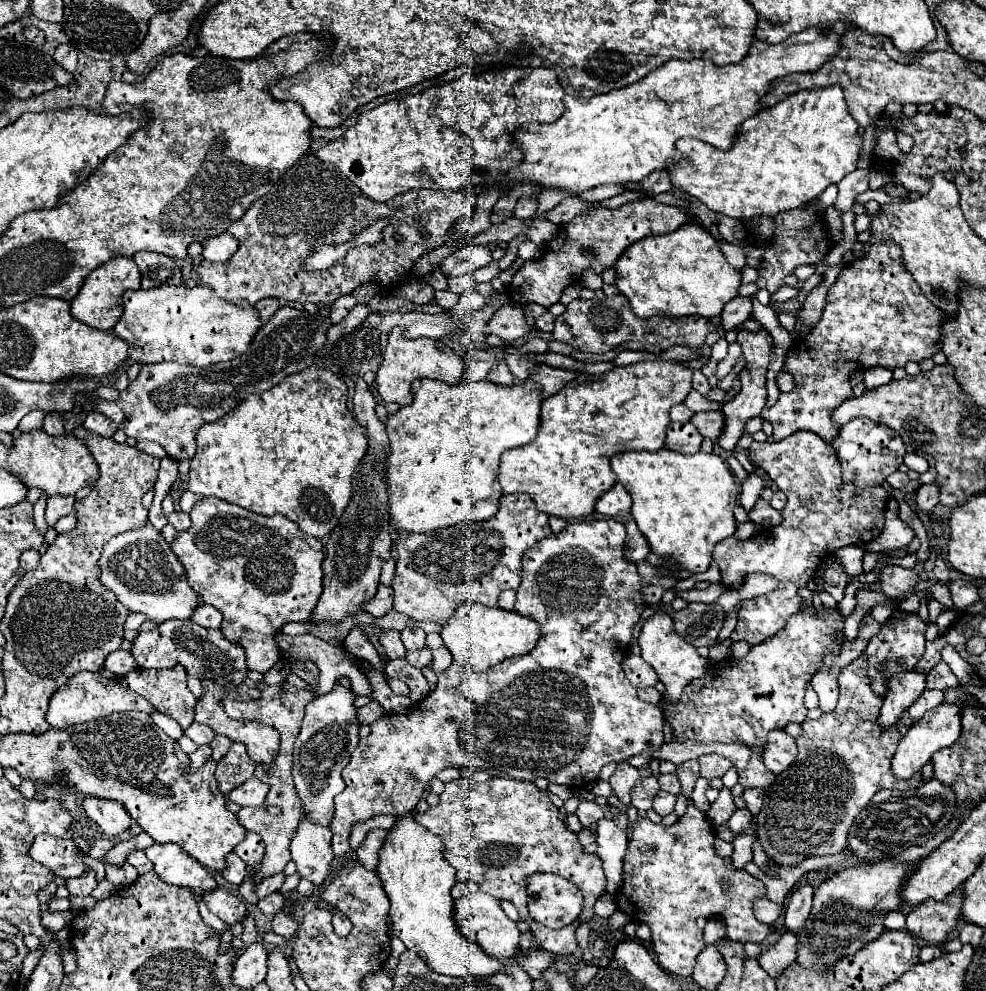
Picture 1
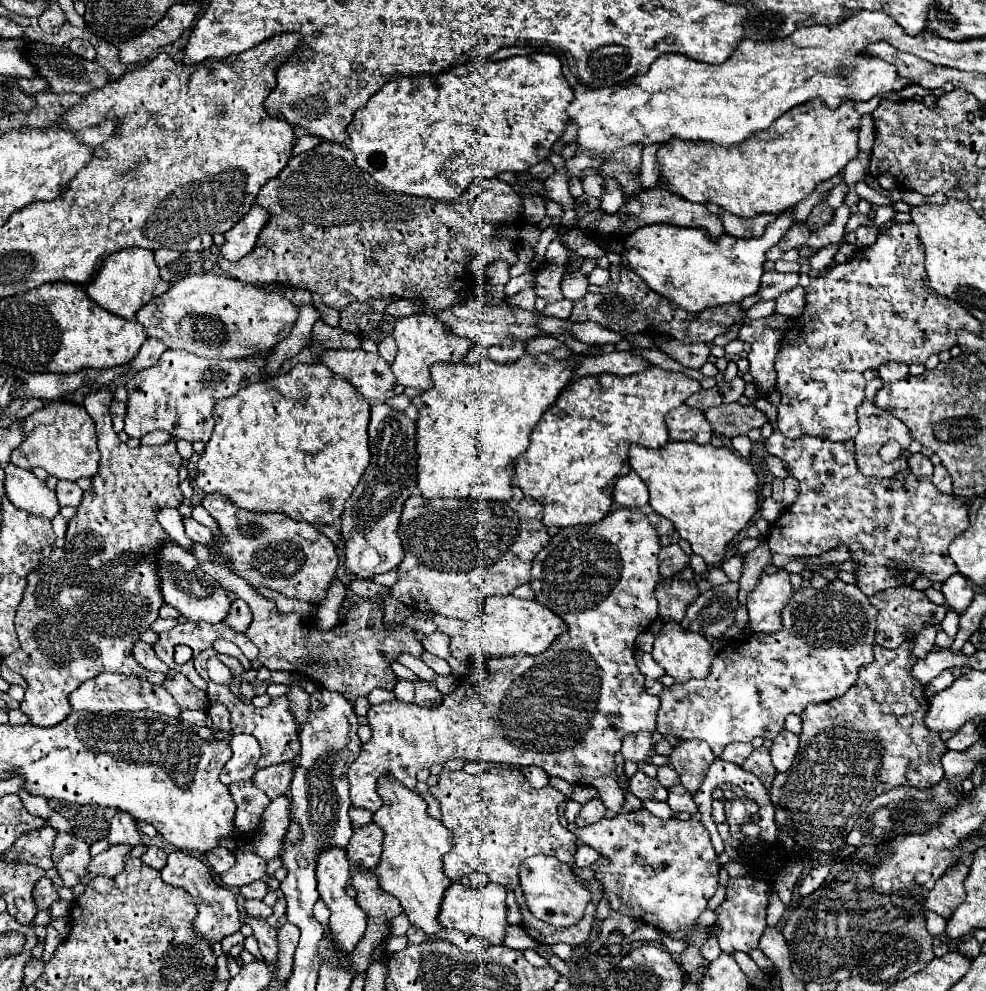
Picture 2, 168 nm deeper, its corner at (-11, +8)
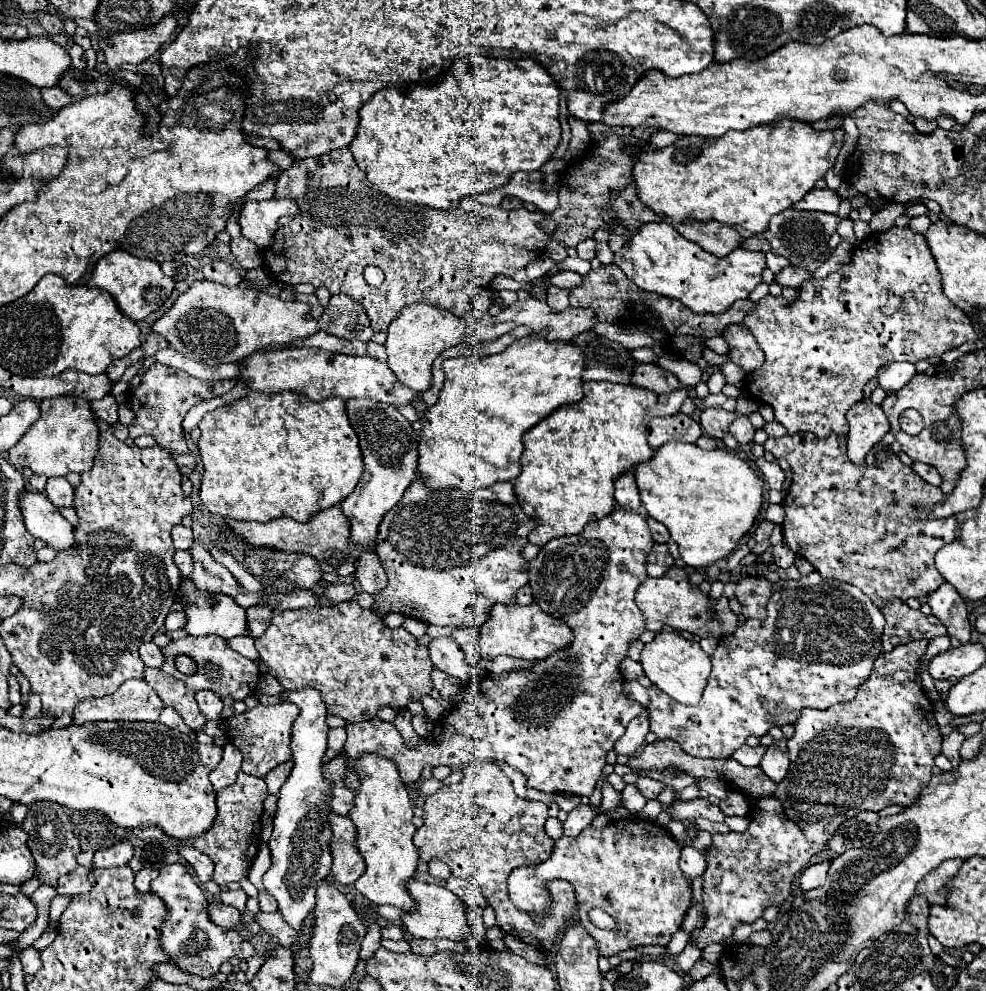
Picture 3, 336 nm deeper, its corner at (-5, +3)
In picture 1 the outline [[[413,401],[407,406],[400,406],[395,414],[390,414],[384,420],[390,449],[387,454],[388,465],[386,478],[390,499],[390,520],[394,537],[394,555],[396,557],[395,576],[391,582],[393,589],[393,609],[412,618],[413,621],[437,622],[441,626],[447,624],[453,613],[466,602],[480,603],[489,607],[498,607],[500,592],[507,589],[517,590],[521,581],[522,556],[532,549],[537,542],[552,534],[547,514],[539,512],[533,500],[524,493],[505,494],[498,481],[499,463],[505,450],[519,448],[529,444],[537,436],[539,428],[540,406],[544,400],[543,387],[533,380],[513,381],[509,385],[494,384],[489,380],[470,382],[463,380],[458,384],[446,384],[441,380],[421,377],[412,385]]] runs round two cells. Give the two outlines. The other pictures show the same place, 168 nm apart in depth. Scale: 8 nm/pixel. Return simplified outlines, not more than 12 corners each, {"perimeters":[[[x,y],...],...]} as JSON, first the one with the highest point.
{"perimeters":[[[421,377],[384,420],[393,532],[497,514],[543,387]],[[528,494],[497,514],[395,532],[393,609],[444,626],[498,607],[552,534]]]}

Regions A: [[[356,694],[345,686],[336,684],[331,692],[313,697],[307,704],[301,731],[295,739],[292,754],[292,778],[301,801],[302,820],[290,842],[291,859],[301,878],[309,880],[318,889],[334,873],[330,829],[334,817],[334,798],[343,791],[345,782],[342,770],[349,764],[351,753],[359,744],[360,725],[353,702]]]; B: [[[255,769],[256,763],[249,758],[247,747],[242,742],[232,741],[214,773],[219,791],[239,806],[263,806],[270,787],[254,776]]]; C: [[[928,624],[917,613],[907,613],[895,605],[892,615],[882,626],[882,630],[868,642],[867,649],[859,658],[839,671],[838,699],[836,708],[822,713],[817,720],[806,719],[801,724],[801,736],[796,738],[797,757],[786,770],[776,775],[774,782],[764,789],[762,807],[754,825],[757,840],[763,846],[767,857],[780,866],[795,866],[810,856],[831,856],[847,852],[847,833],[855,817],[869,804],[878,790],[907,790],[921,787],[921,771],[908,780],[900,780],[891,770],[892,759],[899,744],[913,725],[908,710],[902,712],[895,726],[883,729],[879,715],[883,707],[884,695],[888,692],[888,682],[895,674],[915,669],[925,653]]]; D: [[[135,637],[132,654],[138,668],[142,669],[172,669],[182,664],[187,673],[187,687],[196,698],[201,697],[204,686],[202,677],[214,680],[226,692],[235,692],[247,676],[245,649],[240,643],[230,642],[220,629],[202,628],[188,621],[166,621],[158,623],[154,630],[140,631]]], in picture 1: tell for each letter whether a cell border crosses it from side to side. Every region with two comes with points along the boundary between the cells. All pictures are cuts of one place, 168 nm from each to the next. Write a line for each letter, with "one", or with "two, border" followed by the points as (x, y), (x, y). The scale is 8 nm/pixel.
A: two, border (303, 818), (306, 817), (319, 826), (329, 827)
B: two, border (253, 774), (240, 784), (226, 795)
C: two, border (865, 653), (867, 674), (872, 691), (883, 696)
D: one

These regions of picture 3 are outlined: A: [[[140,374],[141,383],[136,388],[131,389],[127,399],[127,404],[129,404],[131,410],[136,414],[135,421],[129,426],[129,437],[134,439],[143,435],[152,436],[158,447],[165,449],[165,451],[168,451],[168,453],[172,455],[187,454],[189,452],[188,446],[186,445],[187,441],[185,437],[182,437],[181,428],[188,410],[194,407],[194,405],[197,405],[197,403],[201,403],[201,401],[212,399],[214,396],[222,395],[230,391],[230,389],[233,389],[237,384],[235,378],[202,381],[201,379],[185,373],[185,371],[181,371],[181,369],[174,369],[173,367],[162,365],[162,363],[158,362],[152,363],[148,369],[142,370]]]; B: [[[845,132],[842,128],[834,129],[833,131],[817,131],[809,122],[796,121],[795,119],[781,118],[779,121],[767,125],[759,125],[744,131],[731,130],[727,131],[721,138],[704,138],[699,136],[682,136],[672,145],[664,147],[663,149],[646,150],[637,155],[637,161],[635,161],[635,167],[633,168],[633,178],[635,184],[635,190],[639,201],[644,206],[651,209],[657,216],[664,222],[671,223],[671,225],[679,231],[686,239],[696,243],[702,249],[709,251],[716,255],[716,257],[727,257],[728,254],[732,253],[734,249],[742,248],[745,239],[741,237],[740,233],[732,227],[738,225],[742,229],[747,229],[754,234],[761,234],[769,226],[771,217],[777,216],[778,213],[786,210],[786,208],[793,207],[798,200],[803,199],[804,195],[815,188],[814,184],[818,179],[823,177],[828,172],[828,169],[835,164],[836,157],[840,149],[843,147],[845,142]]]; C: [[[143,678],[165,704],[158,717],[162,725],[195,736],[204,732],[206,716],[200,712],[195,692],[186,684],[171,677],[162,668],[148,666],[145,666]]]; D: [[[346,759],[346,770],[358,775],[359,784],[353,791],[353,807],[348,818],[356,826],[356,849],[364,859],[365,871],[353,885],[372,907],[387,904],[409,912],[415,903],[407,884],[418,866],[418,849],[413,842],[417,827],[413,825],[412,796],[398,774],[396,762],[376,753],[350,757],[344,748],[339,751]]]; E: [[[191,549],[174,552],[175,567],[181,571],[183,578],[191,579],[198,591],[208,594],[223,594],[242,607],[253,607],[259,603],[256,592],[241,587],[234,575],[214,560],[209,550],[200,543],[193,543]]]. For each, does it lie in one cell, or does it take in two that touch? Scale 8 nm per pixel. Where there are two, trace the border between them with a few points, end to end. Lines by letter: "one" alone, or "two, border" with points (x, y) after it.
A: one
B: two, border (661, 218), (665, 216), (676, 223), (686, 220), (698, 222), (718, 220), (731, 226)
C: two, border (165, 704), (171, 706), (178, 713), (191, 733)
D: one
E: two, border (189, 549), (192, 559), (190, 577)

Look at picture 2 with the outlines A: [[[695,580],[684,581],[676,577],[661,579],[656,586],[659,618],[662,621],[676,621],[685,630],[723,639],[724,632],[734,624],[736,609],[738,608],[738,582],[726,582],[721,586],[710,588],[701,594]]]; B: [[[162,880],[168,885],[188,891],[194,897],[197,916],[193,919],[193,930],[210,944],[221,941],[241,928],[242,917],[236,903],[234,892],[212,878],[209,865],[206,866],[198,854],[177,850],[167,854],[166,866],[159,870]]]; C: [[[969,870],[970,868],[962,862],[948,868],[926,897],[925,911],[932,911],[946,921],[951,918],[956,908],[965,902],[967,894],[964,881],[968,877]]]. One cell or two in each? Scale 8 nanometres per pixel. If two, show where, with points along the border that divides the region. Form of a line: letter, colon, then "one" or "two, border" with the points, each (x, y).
A: two, border (700, 593), (685, 609), (685, 613), (679, 622)
B: one
C: one

